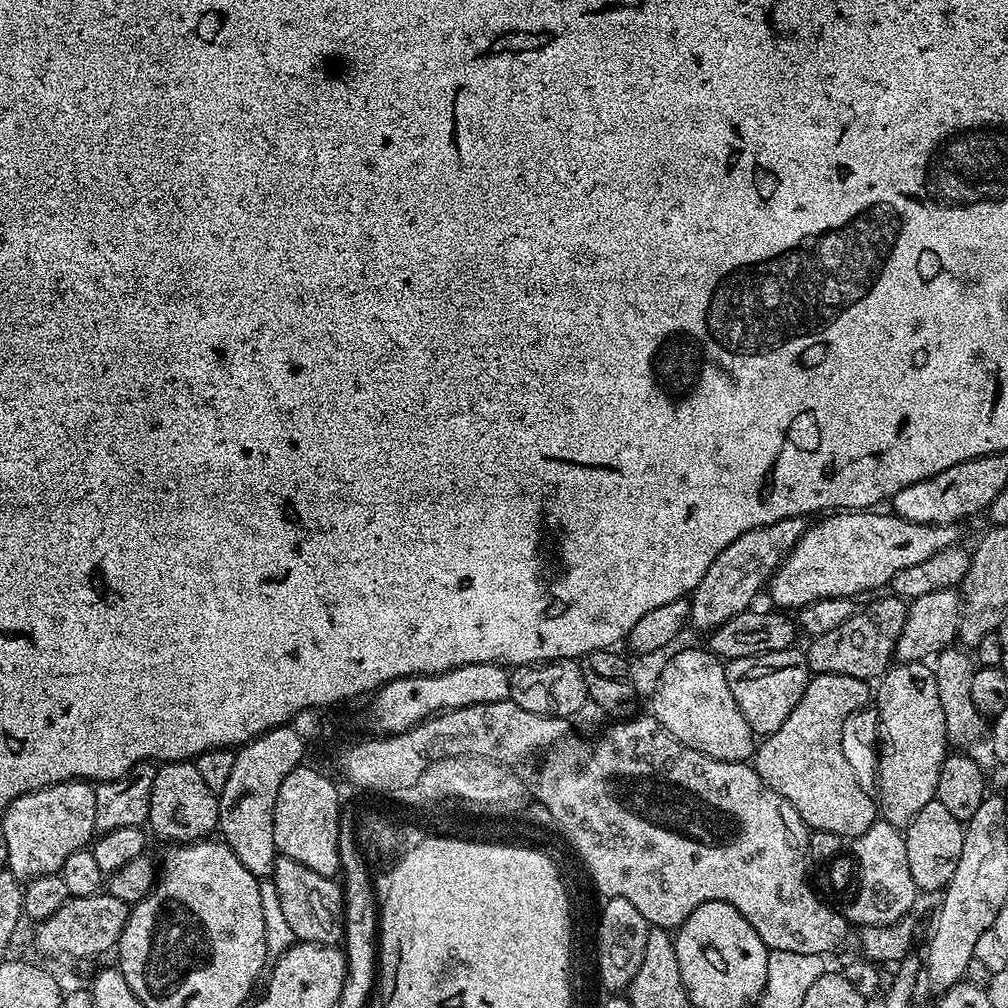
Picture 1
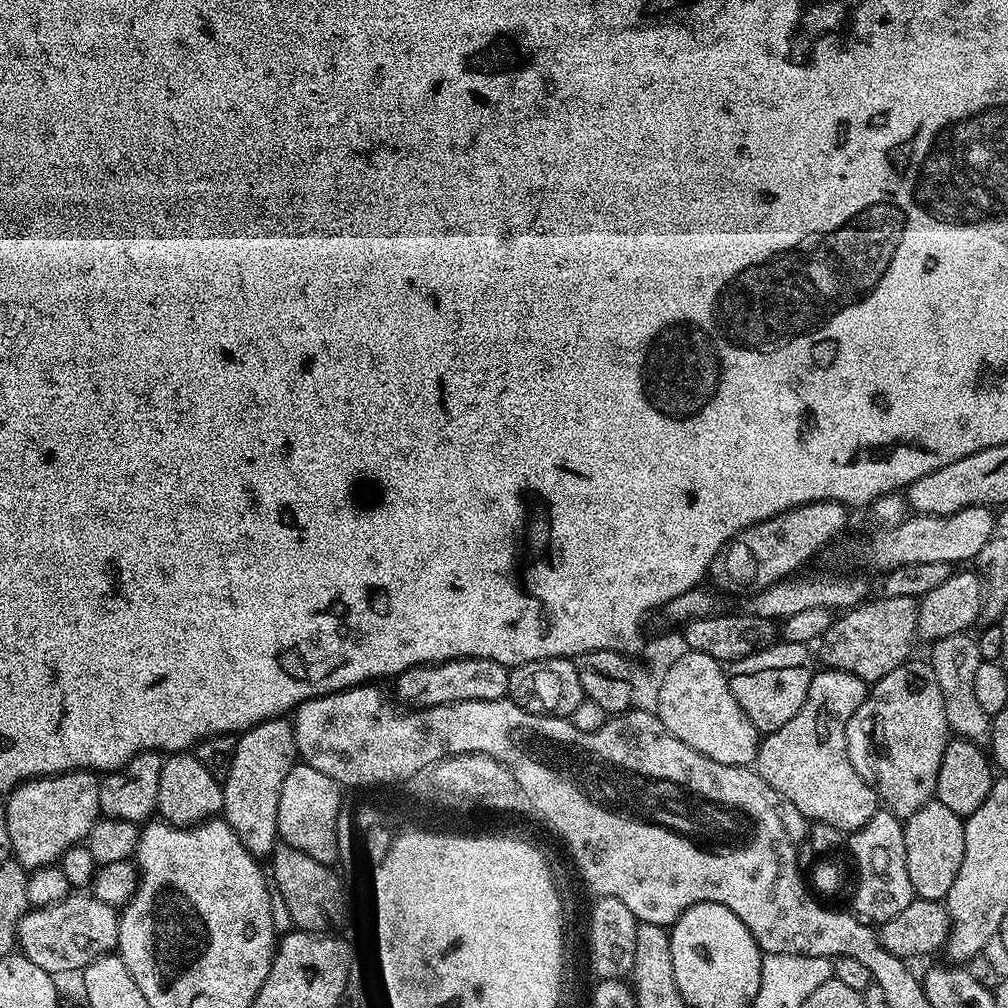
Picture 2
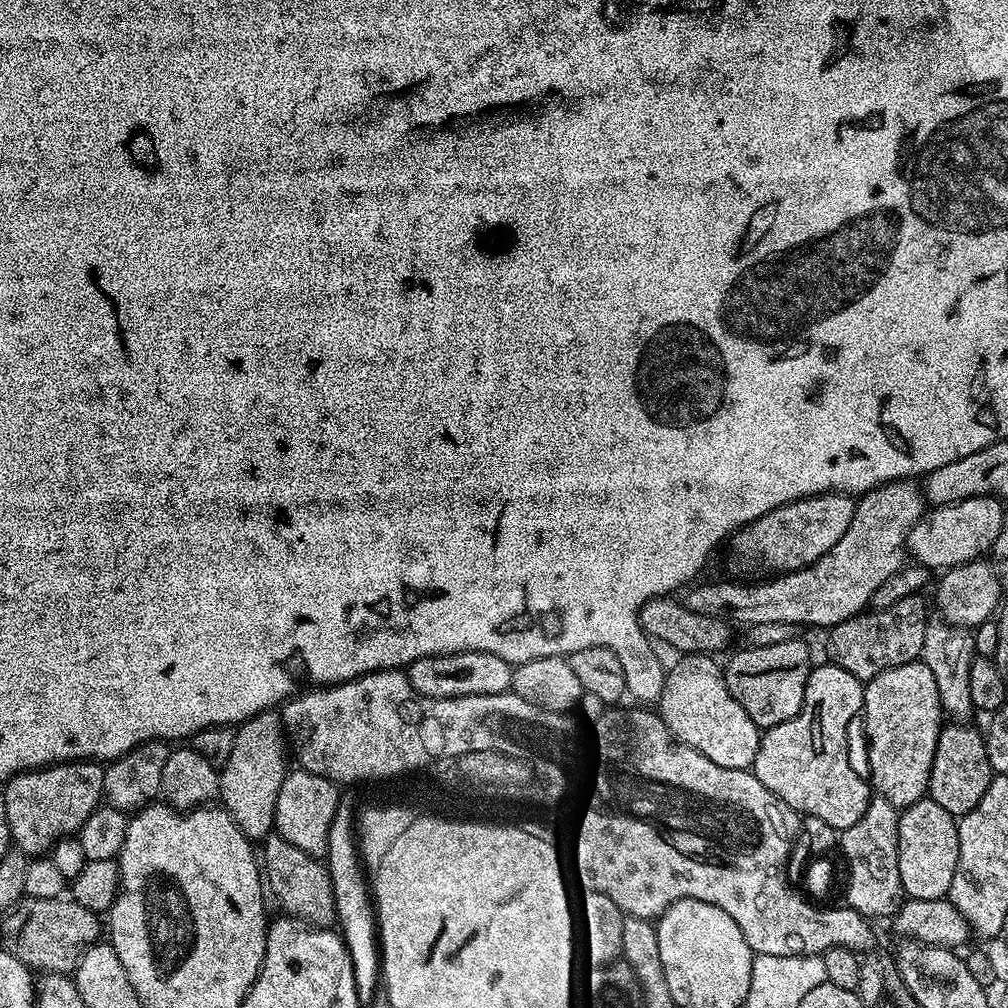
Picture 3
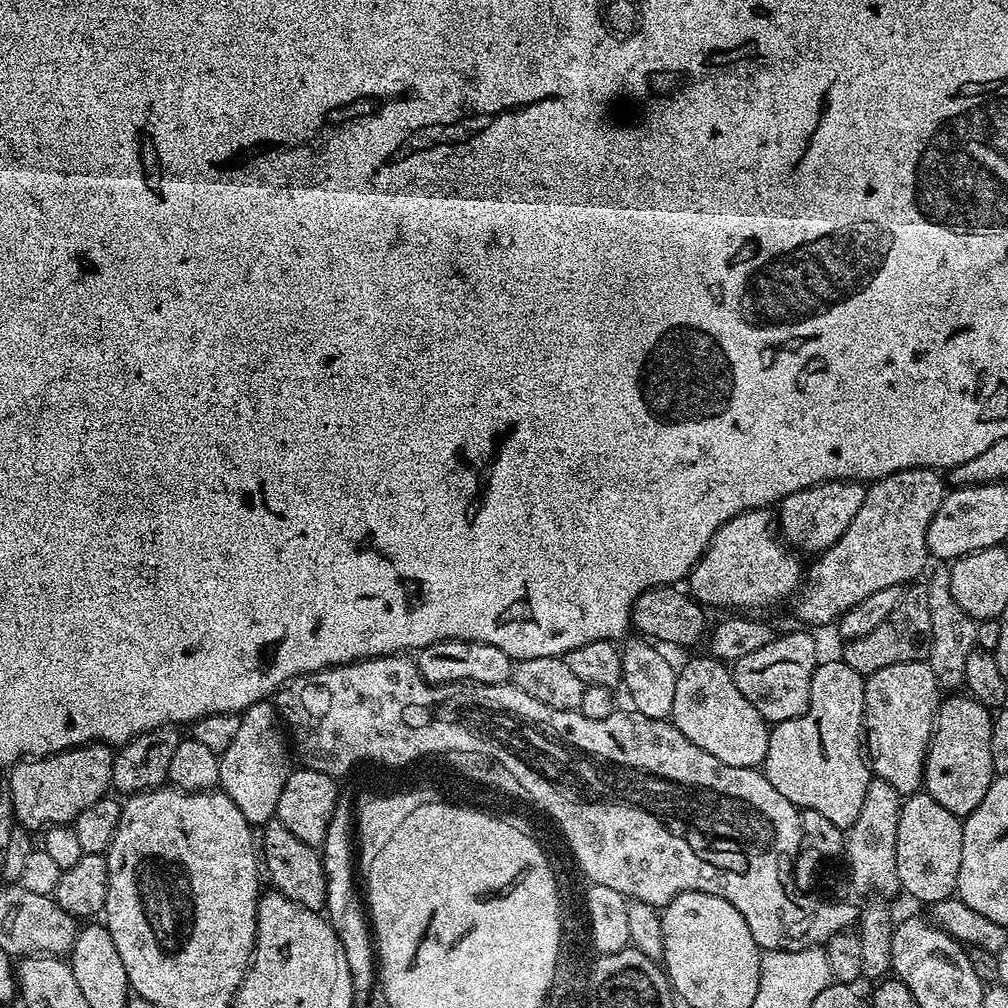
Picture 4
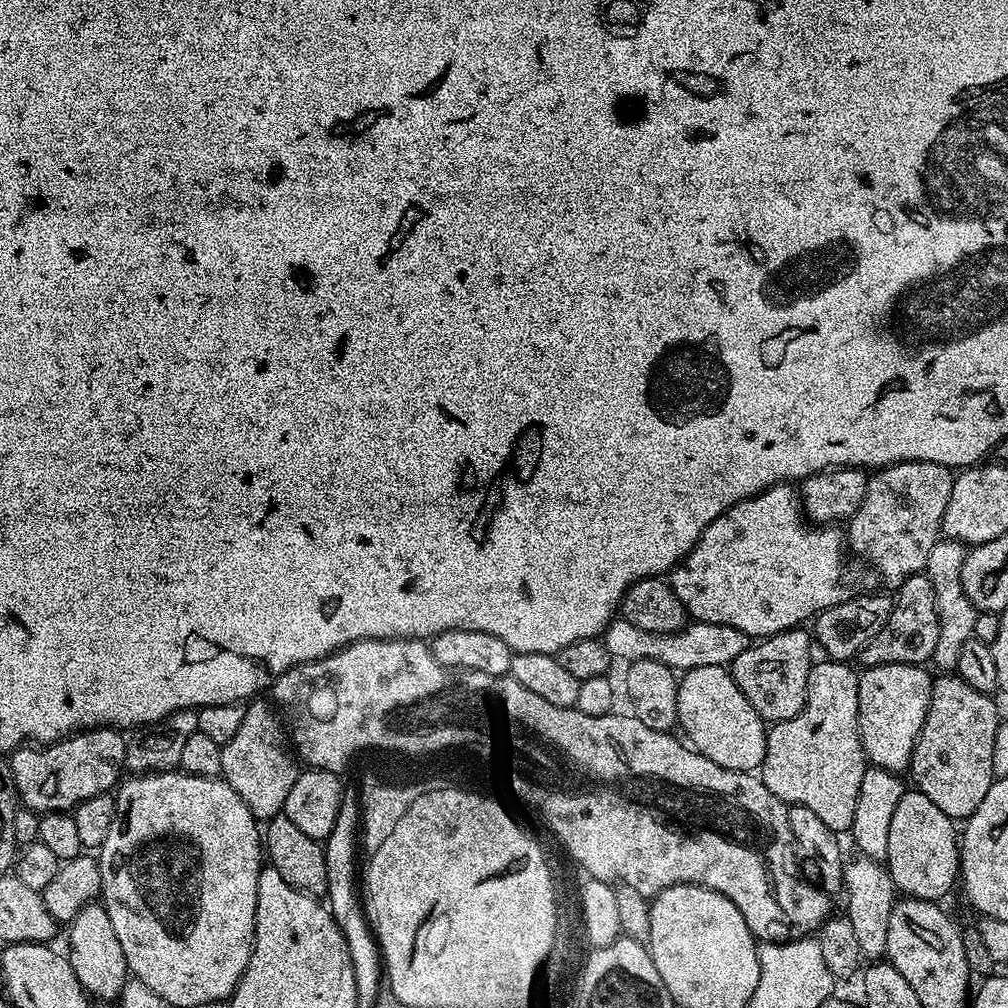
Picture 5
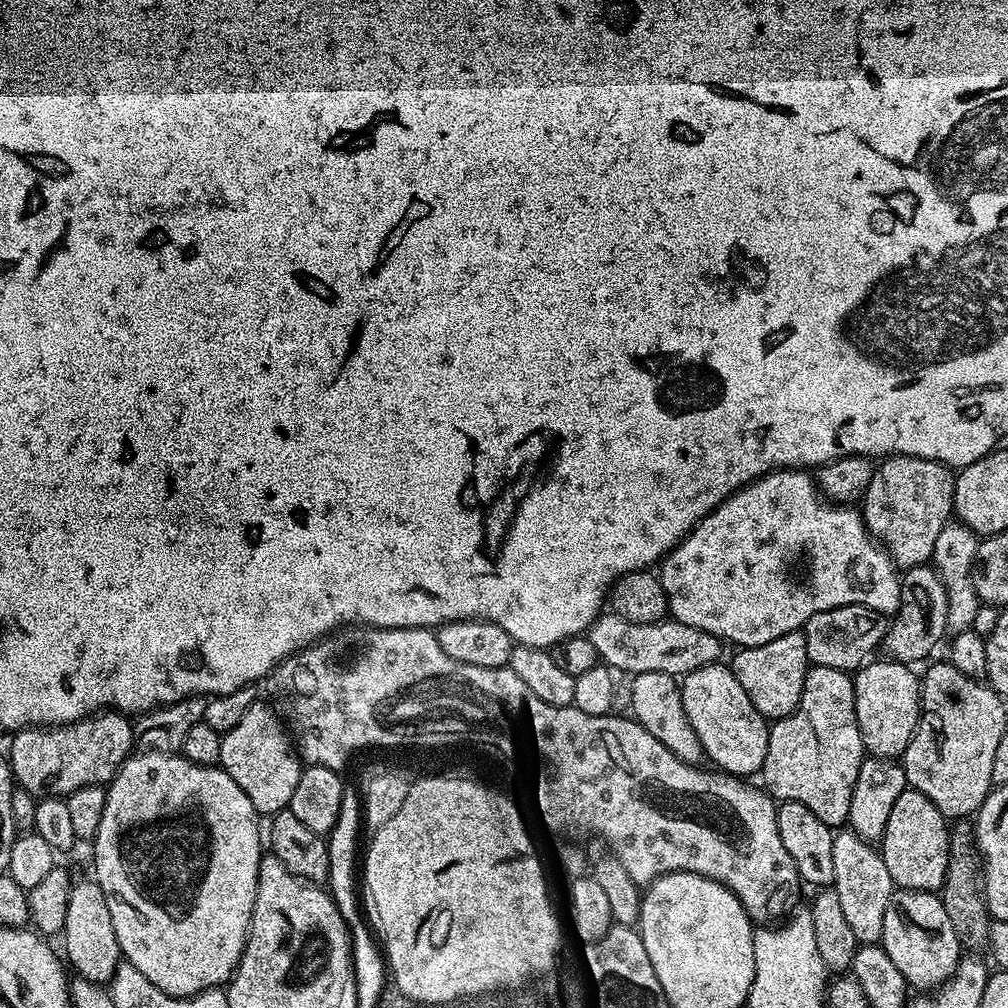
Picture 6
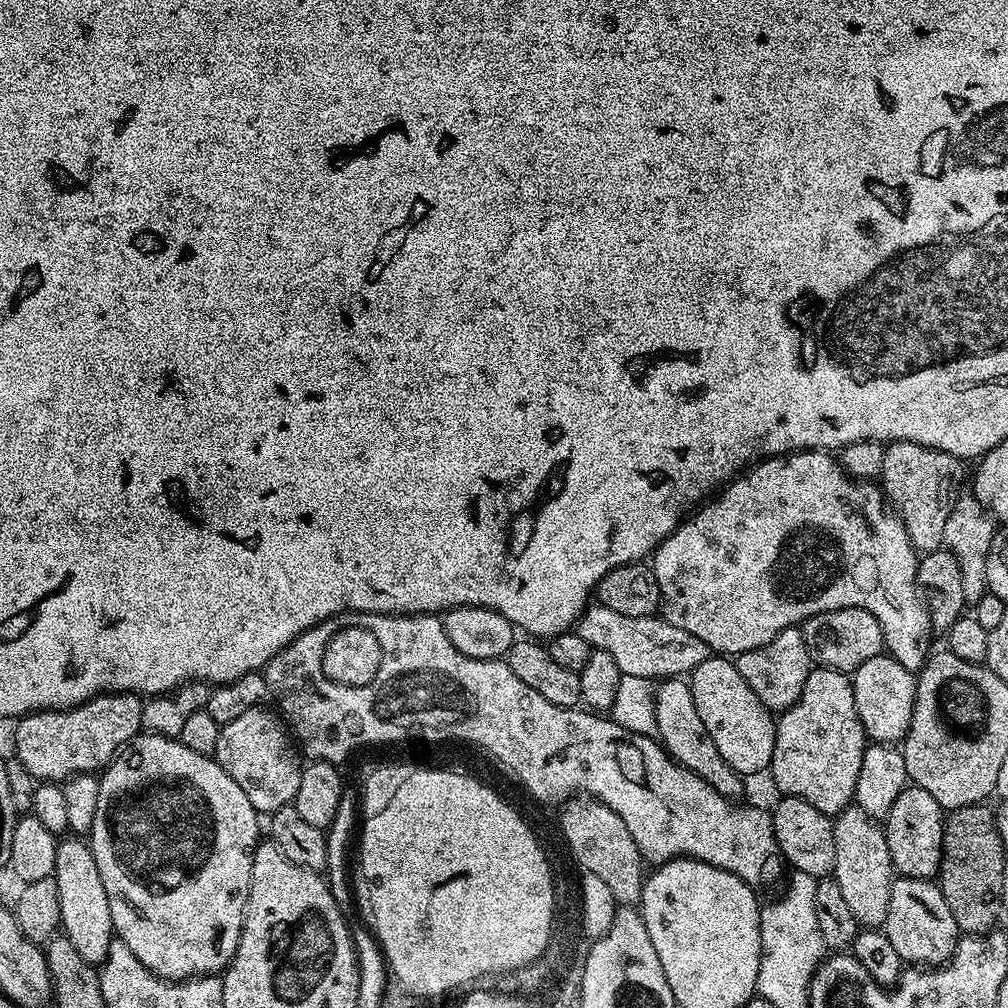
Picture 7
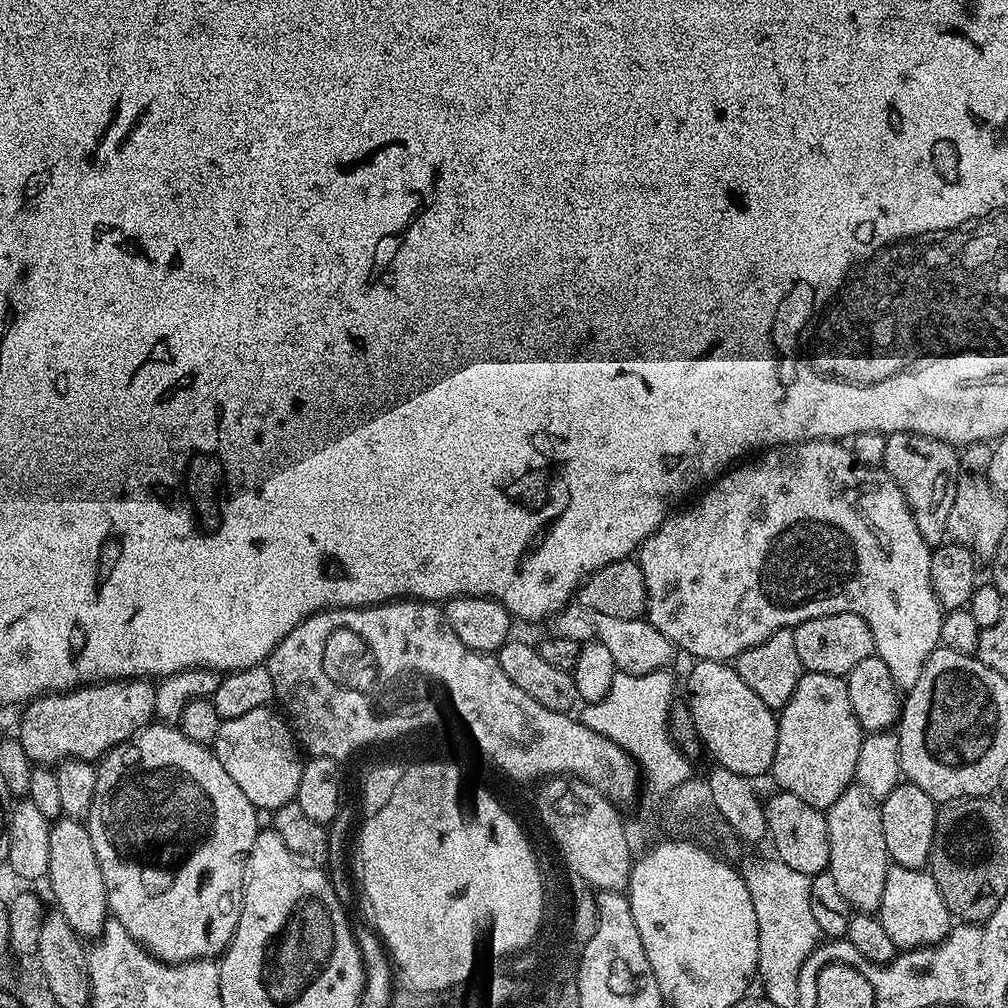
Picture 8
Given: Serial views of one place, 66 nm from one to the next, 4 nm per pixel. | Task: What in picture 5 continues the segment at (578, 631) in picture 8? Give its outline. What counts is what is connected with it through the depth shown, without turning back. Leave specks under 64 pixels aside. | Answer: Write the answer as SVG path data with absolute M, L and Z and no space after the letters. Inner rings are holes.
M623 618L613 619L604 629L602 639L608 653L617 661L653 660L681 673L698 666L731 665L732 660L738 658L738 654L742 654L742 650L750 646L749 636L742 634L742 630L725 624L688 622L679 632L654 634L650 630L638 630L630 626L630 622L626 622Z

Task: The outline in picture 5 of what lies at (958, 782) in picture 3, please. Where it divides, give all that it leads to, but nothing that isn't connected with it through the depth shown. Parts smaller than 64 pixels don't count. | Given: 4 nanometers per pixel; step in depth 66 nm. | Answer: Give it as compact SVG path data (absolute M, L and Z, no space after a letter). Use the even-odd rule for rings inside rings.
M940 674L932 681L932 697L926 722L912 751L910 777L918 791L926 794L926 798L930 798L930 802L934 802L934 806L938 806L938 810L942 810L942 814L949 816L953 822L967 821L974 810L978 810L994 779L991 758L994 755L994 736L1002 723L1002 716L992 699L989 693L974 690L974 686L955 674Z

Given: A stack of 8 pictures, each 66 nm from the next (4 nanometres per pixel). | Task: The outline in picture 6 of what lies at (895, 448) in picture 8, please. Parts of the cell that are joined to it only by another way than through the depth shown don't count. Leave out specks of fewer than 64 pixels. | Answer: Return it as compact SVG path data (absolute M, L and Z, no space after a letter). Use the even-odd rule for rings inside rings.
M889 456L876 464L876 473L870 478L870 486L862 497L864 523L868 525L868 531L888 549L901 569L916 568L931 561L938 534L942 534L944 527L953 519L955 489L956 477L948 465L917 456Z

